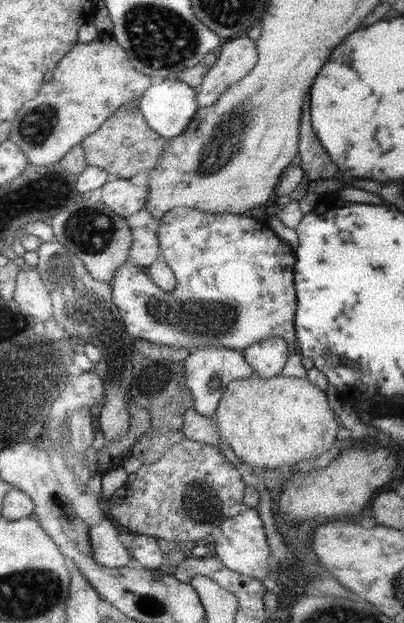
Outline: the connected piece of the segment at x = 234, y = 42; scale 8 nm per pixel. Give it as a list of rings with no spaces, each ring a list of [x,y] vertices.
[[[245,37],[231,38],[220,50],[220,57],[197,88],[199,108],[218,102],[228,87],[246,77],[259,62],[256,42]]]

